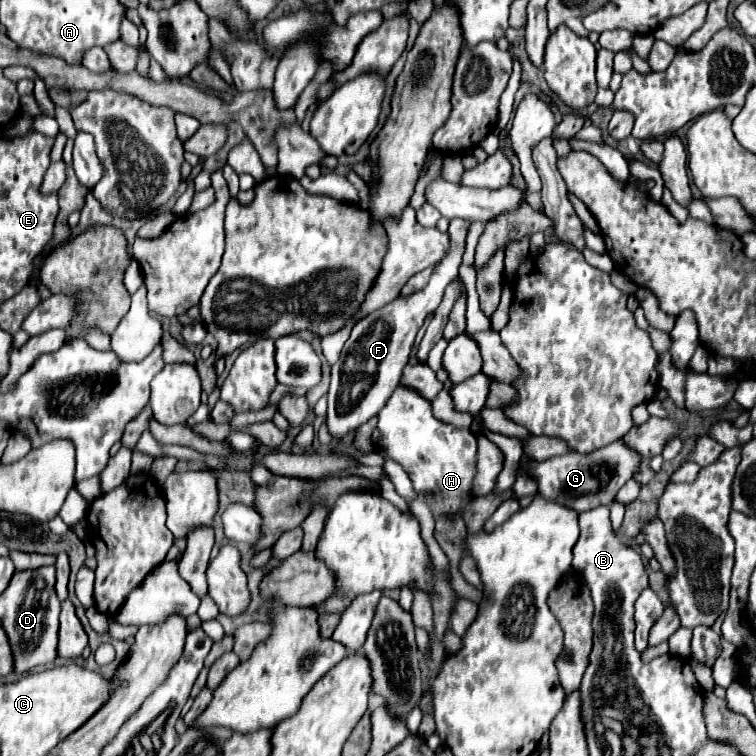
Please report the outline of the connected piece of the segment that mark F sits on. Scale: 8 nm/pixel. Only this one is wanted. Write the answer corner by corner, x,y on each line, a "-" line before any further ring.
456,218
450,222
448,226
450,248
436,264
430,282
426,284
424,290
408,298
396,298
392,304
386,304
384,308
364,316
354,324
352,334
342,348
340,360
332,366
332,378
328,390
326,420
328,420
328,430
336,440
342,440
348,432
354,432
358,426
362,426
372,416
376,416
384,408
392,392
396,390
400,382
400,372
408,364
408,356
412,352
418,328
424,324
424,318
440,306
446,286
458,278
458,268
462,264
468,228
470,228
468,220

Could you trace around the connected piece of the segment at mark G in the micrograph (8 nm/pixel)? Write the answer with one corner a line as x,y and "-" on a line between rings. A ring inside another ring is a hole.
616,440
600,448
600,452
592,452
592,456
576,456
576,452
570,452
540,464
522,464
520,472
526,472
538,482
538,492
544,498
560,502
578,512
586,512
598,506
608,506
612,496
616,496
616,492
640,472
640,464
642,456
628,448
624,440

